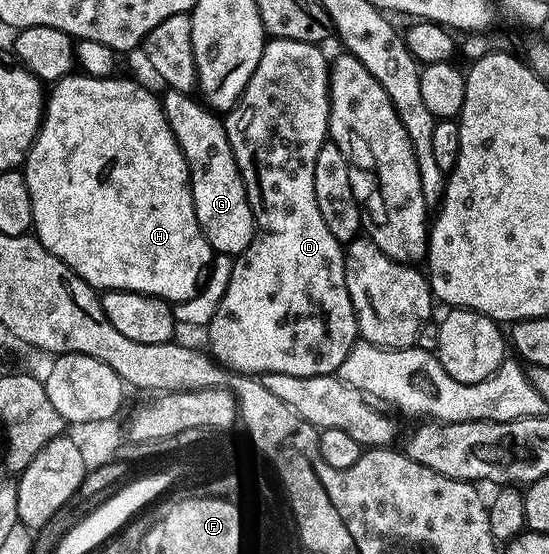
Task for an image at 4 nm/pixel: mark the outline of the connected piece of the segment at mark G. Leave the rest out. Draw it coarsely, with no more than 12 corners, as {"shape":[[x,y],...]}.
{"shape":[[170,89],[163,112],[212,252],[240,255],[255,218],[224,120]]}

